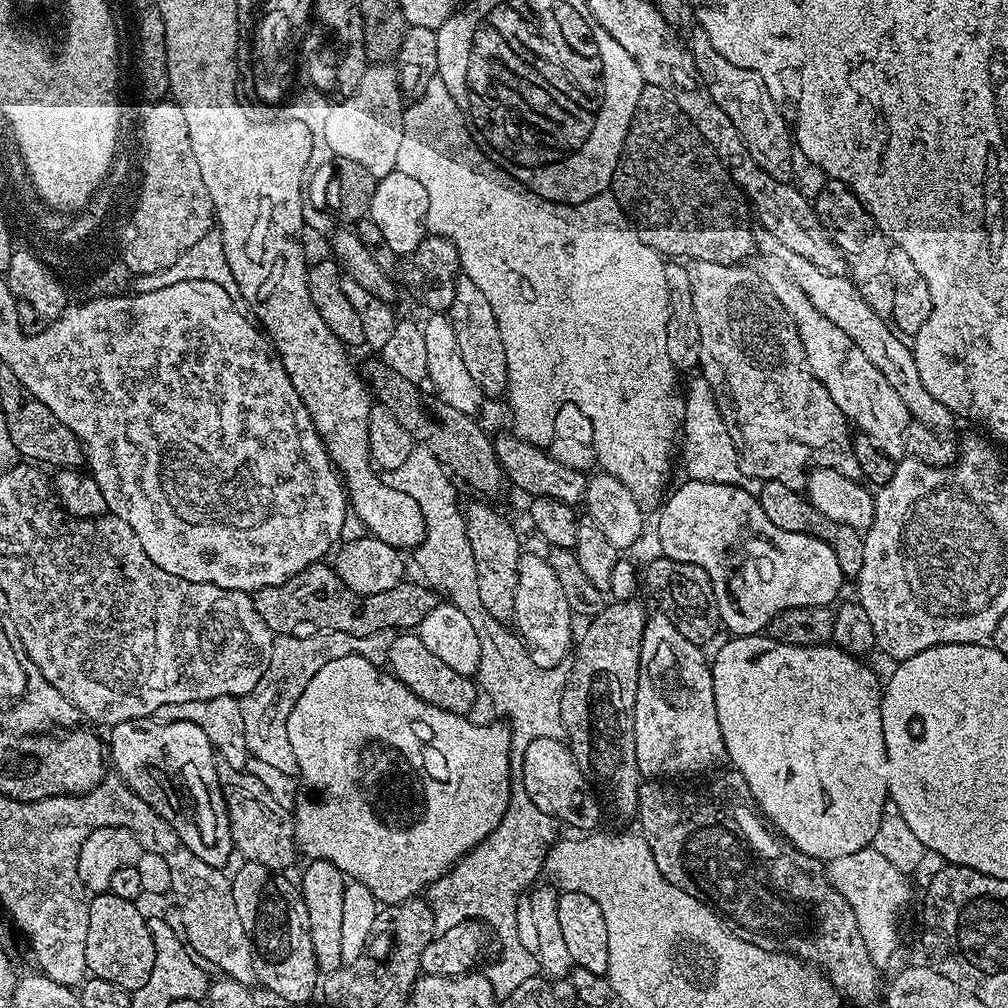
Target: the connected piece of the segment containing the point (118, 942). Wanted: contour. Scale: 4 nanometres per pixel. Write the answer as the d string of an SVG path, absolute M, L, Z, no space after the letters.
M110 891L93 895L87 901L89 912L89 925L86 931L86 962L87 971L92 976L102 978L106 982L114 982L118 987L124 988L128 993L134 993L145 985L154 967L154 938L148 929L146 916L136 909L137 905L126 898L118 898Z

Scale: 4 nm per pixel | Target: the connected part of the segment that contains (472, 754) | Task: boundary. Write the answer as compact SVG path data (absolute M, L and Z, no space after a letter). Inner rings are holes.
M361 655L334 658L333 661L322 666L322 670L318 670L314 674L314 678L310 678L306 690L302 690L302 698L298 698L298 702L295 703L292 720L296 721L296 744L294 746L298 746L298 748L292 748L292 752L298 758L299 779L304 780L305 786L308 787L308 793L297 802L296 808L294 807L296 847L303 855L305 852L308 860L334 862L334 866L338 866L338 870L342 870L345 877L366 886L366 890L370 890L381 905L397 904L403 900L419 897L435 880L445 876L467 852L477 848L483 842L484 837L496 829L496 824L502 822L502 818L506 814L508 799L512 797L513 773L512 729L508 727L507 723L475 724L468 716L459 716L453 712L442 710L438 706L430 706L430 702L418 698L418 694L411 692L397 676L392 675L391 671L385 670L381 665L370 663ZM368 736L384 736L384 740L392 740L392 744L400 744L400 748L404 748L404 752L408 752L408 756L412 756L412 764L416 764L416 768L420 768L420 772L424 772L424 784L428 784L428 816L424 816L422 822L411 822L407 825L408 828L391 828L388 825L391 823L374 818L372 812L368 812L368 808L364 808L364 800L360 800L360 792L356 792L356 748L360 748L360 744L364 744L364 740L368 740Z

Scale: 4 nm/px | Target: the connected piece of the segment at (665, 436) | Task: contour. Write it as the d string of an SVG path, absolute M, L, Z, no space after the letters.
M438 78L430 82L430 86L426 86L426 90L421 96L415 97L405 107L404 110L404 129L402 130L402 146L398 146L398 162L396 163L396 171L402 174L410 174L410 178L422 182L423 188L426 190L426 195L430 198L430 210L428 211L428 232L446 238L450 242L454 242L454 246L458 250L458 258L460 259L460 271L463 275L470 278L470 282L474 282L474 286L478 286L478 290L482 290L482 294L486 294L486 302L490 302L490 307L494 310L494 318L498 318L498 331L502 334L502 346L506 346L506 370L508 371L508 391L506 393L506 401L508 400L508 408L512 411L512 424L515 435L521 436L526 442L535 444L537 448L547 449L549 442L554 438L554 418L558 414L558 410L563 404L573 404L578 406L578 410L582 410L582 414L586 414L586 418L590 418L590 426L594 426L594 450L596 451L596 463L603 471L609 472L614 478L618 478L618 482L622 482L622 486L626 486L626 490L630 490L630 494L634 494L634 498L641 502L652 500L664 488L664 483L668 480L668 471L672 468L672 447L677 447L678 437L681 435L684 427L684 393L682 384L676 381L678 370L674 366L674 362L670 362L670 358L666 351L666 318L668 317L668 295L666 294L666 263L665 257L656 252L650 246L646 246L646 242L642 242L642 238L638 238L638 234L632 229L632 224L627 216L618 206L618 202L611 194L595 196L581 204L556 204L552 200L543 200L538 194L534 194L524 184L519 184L513 176L506 170L502 170L495 164L490 157L479 148L472 140L472 134L468 131L464 123L464 115L460 113L458 102L454 102L454 98L450 94L450 90L446 90L446 86Z

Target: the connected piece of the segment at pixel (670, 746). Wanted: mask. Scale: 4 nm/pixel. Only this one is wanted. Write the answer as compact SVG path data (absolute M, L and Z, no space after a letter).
M661 612L649 615L639 654L638 694L635 695L635 757L646 778L672 778L674 774L698 772L727 759L725 740L718 725L714 703L713 676L709 659L701 647L677 628Z

